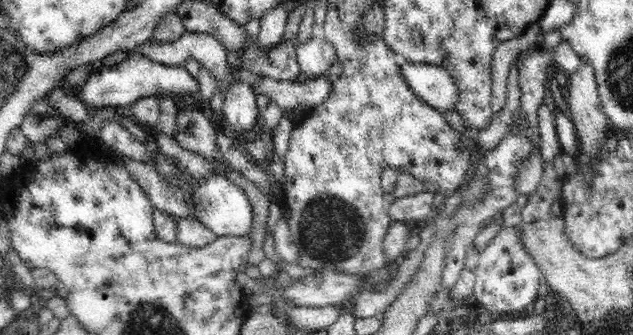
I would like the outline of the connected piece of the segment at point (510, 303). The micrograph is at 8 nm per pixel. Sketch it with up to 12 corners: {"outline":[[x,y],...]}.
{"outline":[[506,225],[474,267],[485,316],[540,304],[541,270]]}

